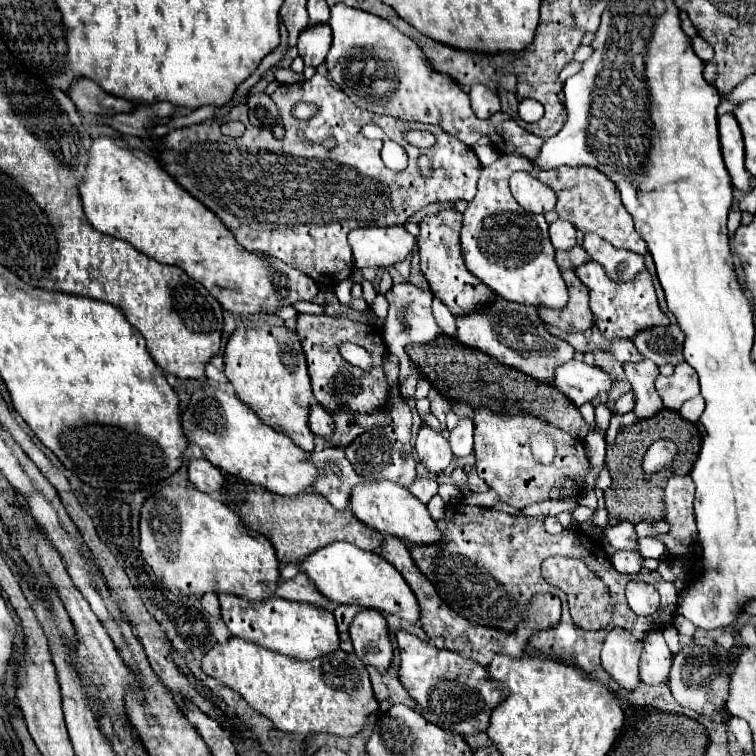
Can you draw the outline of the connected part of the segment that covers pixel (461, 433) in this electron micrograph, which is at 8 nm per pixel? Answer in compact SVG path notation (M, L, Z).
M459 419L459 425L451 431L449 445L457 457L467 457L473 453L473 423L469 419Z

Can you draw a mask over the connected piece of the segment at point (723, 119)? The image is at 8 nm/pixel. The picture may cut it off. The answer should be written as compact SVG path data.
M733 113L727 115L719 115L719 143L721 143L721 153L723 153L723 161L725 167L731 175L731 183L735 189L739 191L749 191L749 179L751 175L747 173L745 165L743 165L743 135L739 129L739 123L735 119Z

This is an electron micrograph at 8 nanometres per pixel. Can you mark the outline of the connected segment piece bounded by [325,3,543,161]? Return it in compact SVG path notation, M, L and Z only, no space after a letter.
M333 5L331 7L331 19L329 25L333 29L333 45L327 53L327 69L329 75L333 77L333 81L341 87L341 91L359 107L377 115L391 115L403 121L419 121L419 123L433 123L443 127L447 133L453 133L459 141L463 141L465 145L473 147L481 135L489 135L492 139L493 146L501 151L502 154L521 155L527 157L529 161L535 159L535 155L539 153L543 139L529 133L527 129L519 127L507 113L495 113L491 119L483 121L479 119L469 105L469 95L461 91L461 87L449 77L449 75L441 75L437 73L425 53L421 51L421 47L407 35L403 35L399 29L395 29L389 21L371 15L367 11L359 11L359 9L351 9L347 5Z

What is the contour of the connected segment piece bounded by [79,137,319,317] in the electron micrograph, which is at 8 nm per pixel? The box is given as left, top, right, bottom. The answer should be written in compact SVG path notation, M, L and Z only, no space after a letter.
M93 139L89 167L79 191L85 215L97 231L131 243L139 253L159 263L177 265L191 279L199 281L217 301L219 287L237 291L229 307L239 315L275 315L277 309L285 305L315 301L319 293L317 283L305 273L279 259L245 251L221 219L189 195L157 159L131 149L123 139Z

